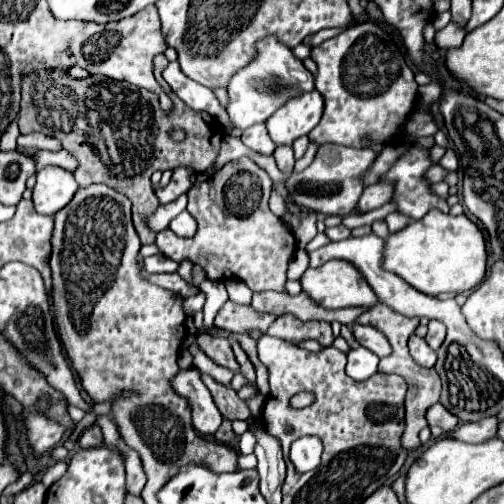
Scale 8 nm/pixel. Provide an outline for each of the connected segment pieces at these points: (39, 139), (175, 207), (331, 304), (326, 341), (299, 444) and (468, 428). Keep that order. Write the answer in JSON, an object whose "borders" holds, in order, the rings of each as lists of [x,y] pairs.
{"borders":[[[[21,134],[20,146],[24,146],[24,148],[38,148],[38,150],[52,150],[52,152],[62,150],[60,140],[58,138],[50,138],[46,134]]],[[[186,196],[166,204],[166,206],[158,206],[156,212],[152,216],[146,218],[146,224],[154,230],[154,232],[160,232],[160,230],[166,230],[168,224],[186,208]]],[[[330,260],[320,268],[308,268],[302,278],[302,292],[322,308],[374,306],[378,298],[362,280],[362,274],[342,260]]],[[[292,314],[280,316],[268,328],[268,336],[276,336],[276,338],[282,338],[292,344],[302,342],[302,340],[318,340],[322,346],[332,346],[332,342],[334,342],[332,328],[328,322],[318,322],[318,320],[300,322]]],[[[302,436],[290,448],[290,460],[298,472],[318,468],[322,456],[322,442],[316,436]]],[[[492,416],[492,418],[478,420],[478,422],[466,422],[446,436],[460,440],[460,442],[468,442],[468,444],[480,444],[496,436],[496,426],[498,426],[498,420]]]]}

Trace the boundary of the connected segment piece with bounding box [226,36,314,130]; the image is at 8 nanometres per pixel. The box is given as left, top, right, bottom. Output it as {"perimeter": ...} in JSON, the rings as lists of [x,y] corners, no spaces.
{"perimeter":[[[268,36],[258,42],[258,56],[246,68],[242,68],[230,80],[230,104],[226,108],[230,122],[238,130],[246,130],[258,122],[266,122],[288,98],[298,96],[302,92],[310,92],[314,88],[314,76],[304,68],[304,64],[292,54],[288,46],[276,40],[276,36]]]}

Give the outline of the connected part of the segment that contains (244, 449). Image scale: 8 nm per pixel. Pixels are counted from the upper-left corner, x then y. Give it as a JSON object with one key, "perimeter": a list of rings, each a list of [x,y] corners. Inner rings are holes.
{"perimeter":[[[248,428],[242,438],[240,438],[240,444],[238,444],[238,450],[240,454],[250,454],[254,450],[254,444],[256,444],[256,438],[254,438],[254,430]]]}

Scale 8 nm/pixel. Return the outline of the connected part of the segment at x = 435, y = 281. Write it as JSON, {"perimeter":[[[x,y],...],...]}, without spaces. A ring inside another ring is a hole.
{"perimeter":[[[430,210],[422,220],[390,234],[382,252],[382,270],[400,276],[412,288],[438,296],[442,292],[468,292],[478,286],[486,274],[486,242],[482,232],[464,214],[452,216]]]}

